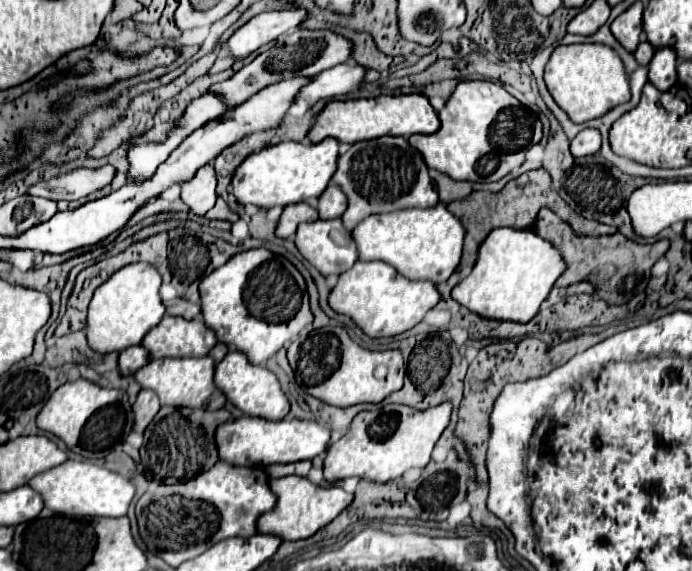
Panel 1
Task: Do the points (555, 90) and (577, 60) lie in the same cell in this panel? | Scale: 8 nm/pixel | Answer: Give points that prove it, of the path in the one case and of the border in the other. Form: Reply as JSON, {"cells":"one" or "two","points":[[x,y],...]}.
{"cells":"one","points":[[570,79]]}

